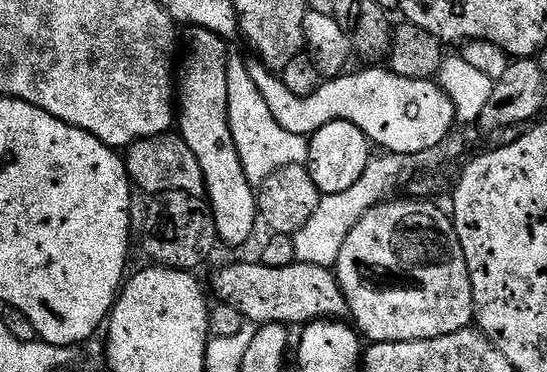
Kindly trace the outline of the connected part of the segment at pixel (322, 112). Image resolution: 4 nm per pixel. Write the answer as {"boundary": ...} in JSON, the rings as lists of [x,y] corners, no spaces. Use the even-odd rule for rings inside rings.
{"boundary":[[[250,60],[248,67],[255,87],[259,87],[267,108],[275,115],[275,123],[291,131],[291,135],[311,138],[327,124],[346,120],[359,127],[378,150],[411,155],[435,147],[455,129],[451,99],[433,79],[403,79],[387,67],[361,67],[365,69],[353,77],[353,97],[296,97],[261,60]]]}

